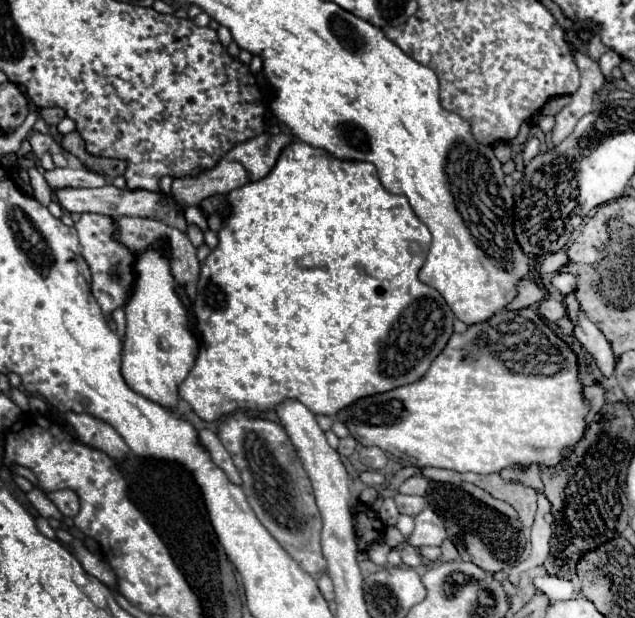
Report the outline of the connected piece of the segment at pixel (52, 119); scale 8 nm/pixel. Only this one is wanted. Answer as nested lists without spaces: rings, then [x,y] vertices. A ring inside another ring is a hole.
[[[47,107],[47,109],[39,109],[41,117],[45,119],[47,125],[57,125],[63,117],[65,117],[65,111],[59,109],[59,107]]]

